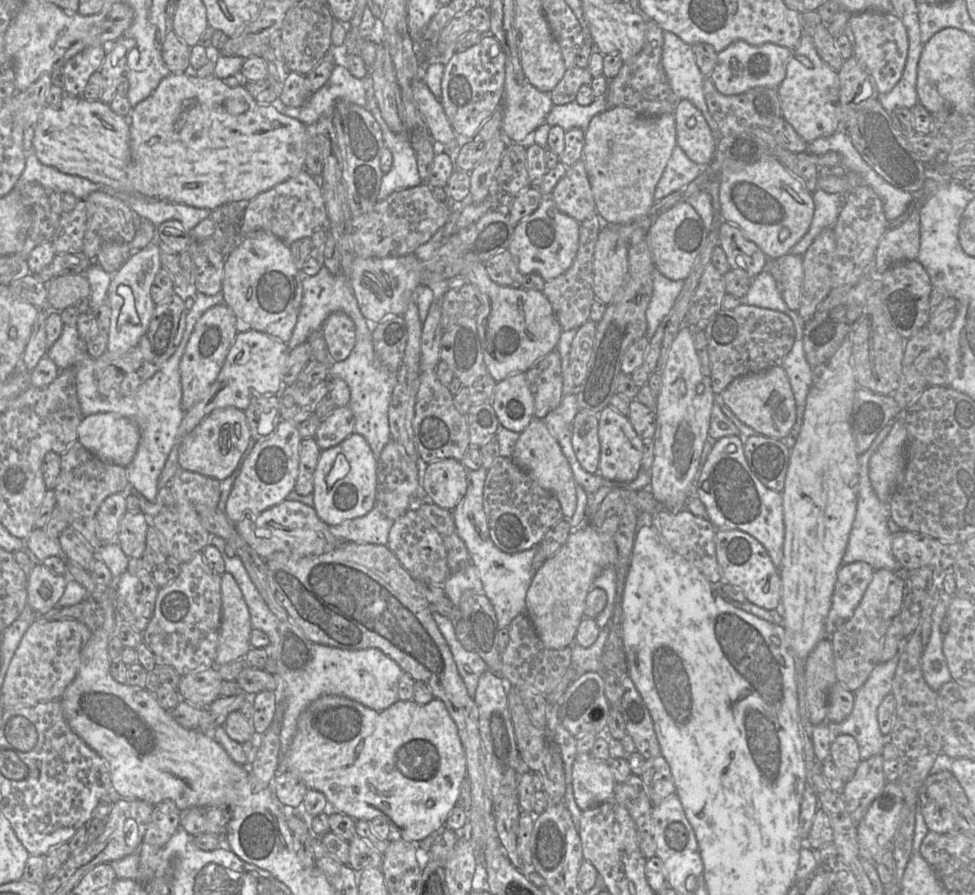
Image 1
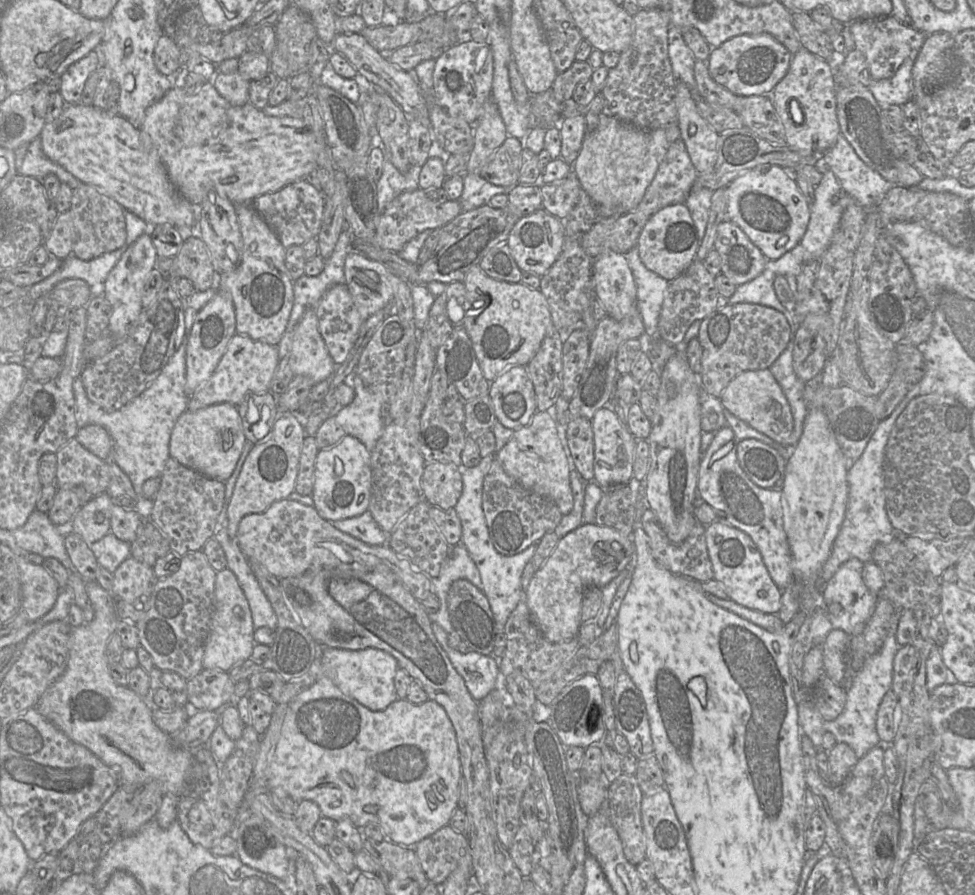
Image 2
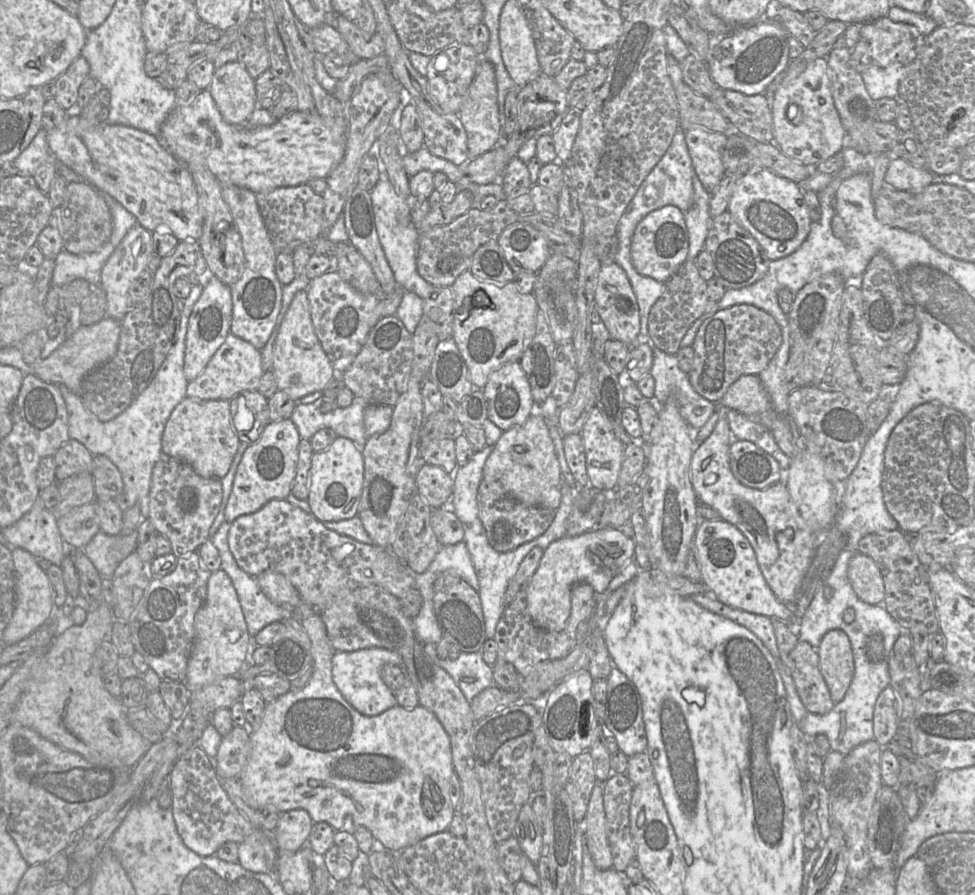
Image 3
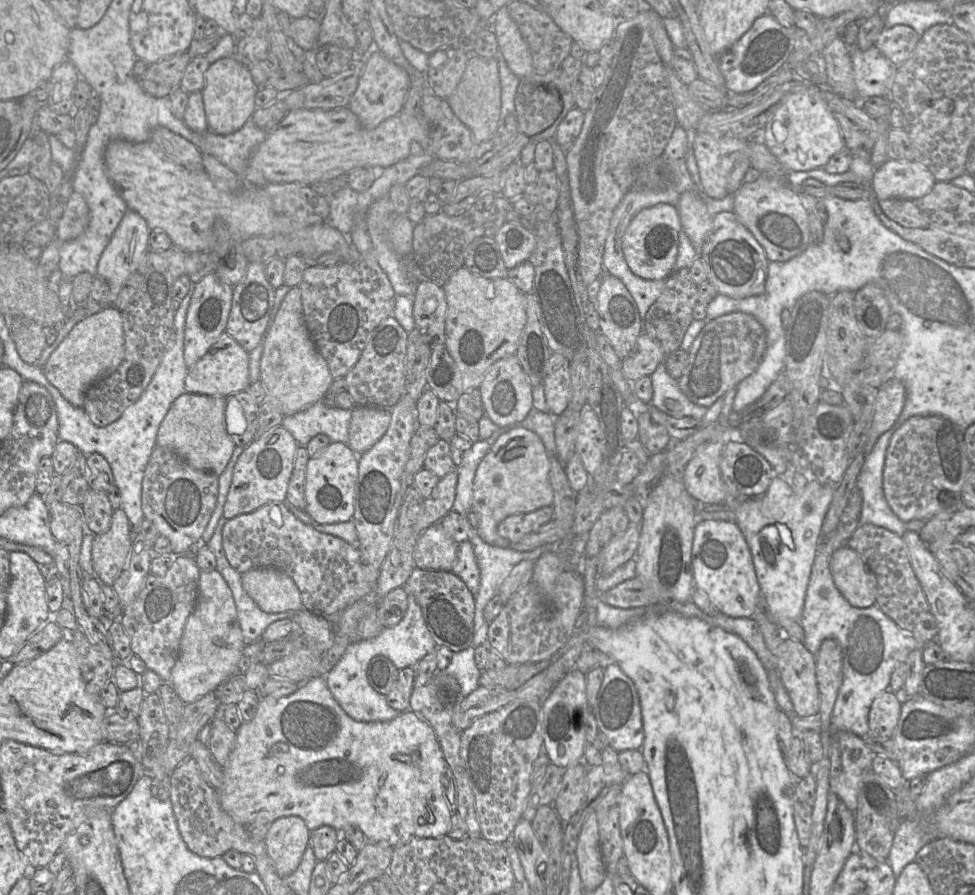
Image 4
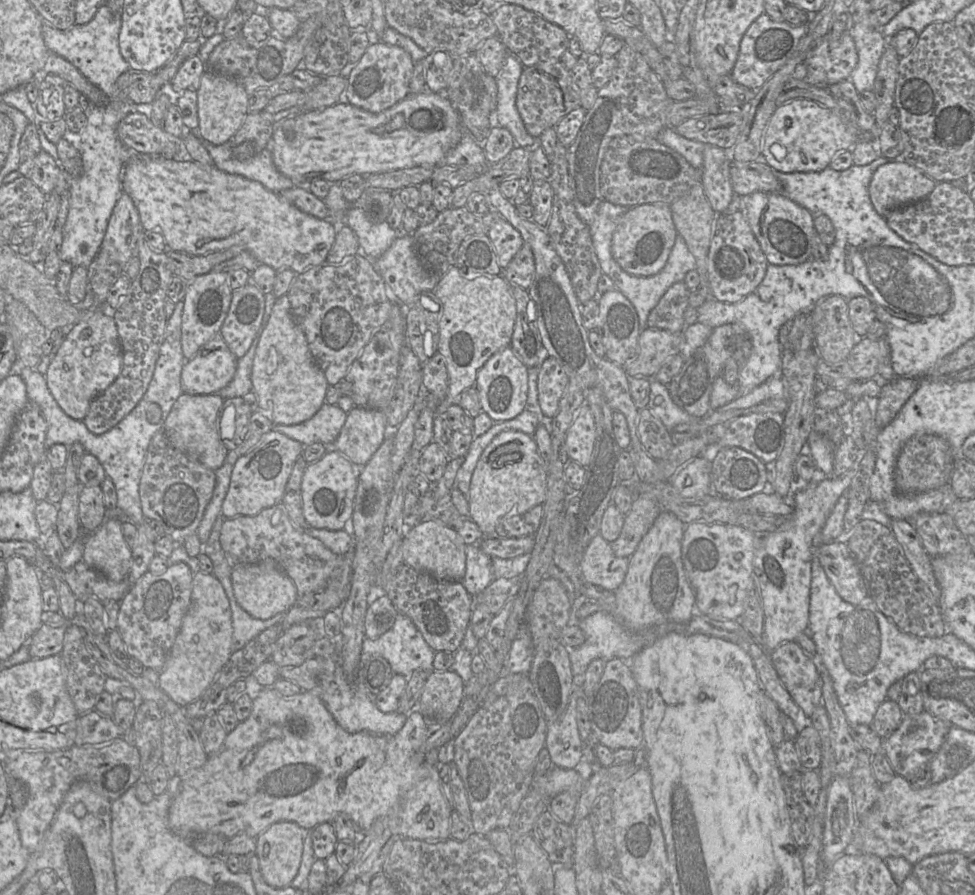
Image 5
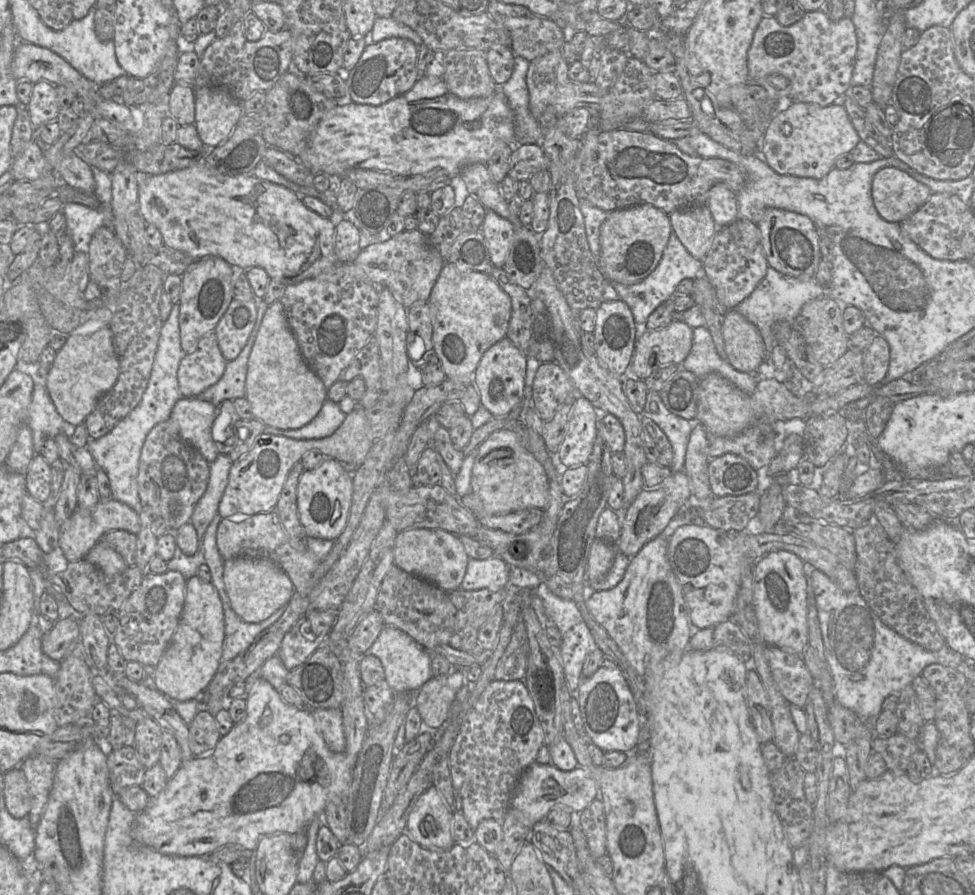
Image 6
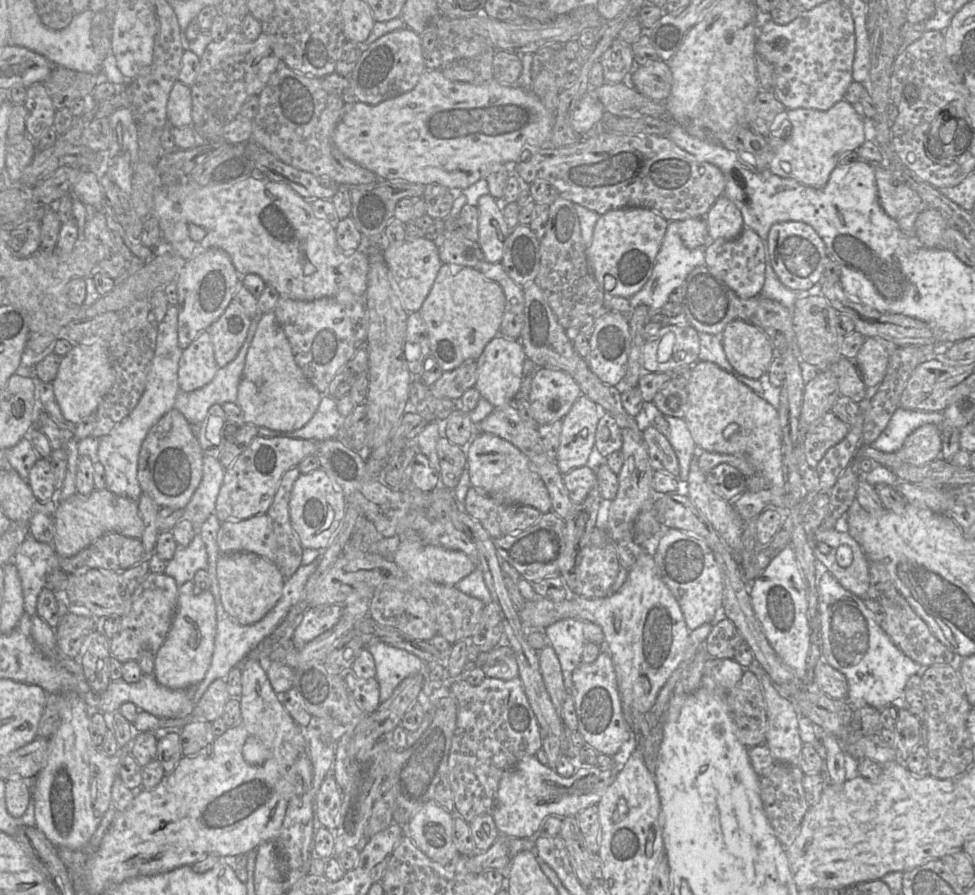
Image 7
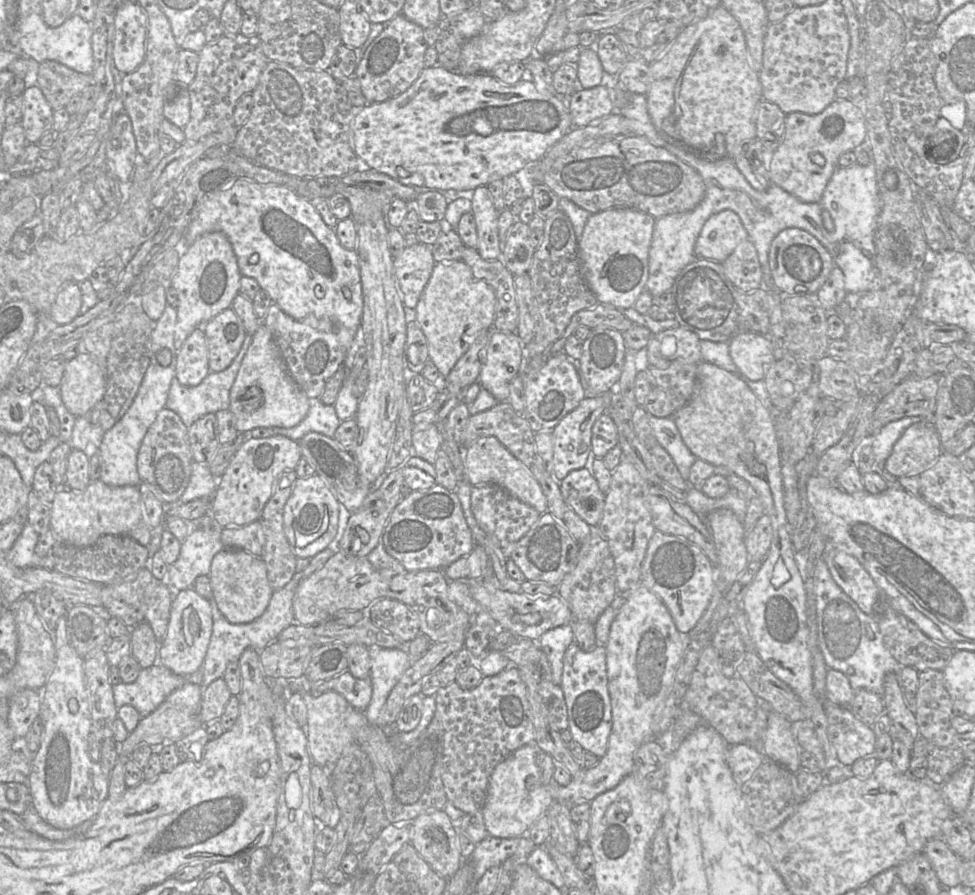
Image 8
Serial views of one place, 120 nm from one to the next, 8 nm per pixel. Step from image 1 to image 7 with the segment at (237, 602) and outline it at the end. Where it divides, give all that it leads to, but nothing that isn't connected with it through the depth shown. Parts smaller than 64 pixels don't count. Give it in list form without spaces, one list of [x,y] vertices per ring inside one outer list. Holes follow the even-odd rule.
[[[194,581],[179,587],[176,612],[167,637],[155,655],[154,676],[169,689],[198,685],[212,660],[217,633],[216,604],[209,590],[201,590]]]

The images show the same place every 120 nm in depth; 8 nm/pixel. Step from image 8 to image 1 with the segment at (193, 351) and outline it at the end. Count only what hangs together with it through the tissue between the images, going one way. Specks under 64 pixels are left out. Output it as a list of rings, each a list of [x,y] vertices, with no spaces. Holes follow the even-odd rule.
[[[255,330],[238,332],[230,347],[218,377],[203,397],[188,411],[178,429],[177,442],[189,434],[207,415],[216,409],[234,407],[245,411],[252,398],[279,395],[290,349],[276,336]]]

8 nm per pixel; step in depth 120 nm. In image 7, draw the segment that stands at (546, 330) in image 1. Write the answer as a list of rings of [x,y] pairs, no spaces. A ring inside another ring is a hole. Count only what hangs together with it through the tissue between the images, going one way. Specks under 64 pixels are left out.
[[[443,264],[437,274],[431,291],[419,312],[427,326],[431,354],[443,372],[459,367],[466,360],[477,360],[485,346],[500,332],[505,309],[505,295],[502,287],[472,267]]]

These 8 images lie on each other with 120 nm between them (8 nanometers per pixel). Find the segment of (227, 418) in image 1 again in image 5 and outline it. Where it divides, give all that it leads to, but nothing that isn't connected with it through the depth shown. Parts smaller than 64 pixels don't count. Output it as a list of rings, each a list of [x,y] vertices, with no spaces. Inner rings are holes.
[[[182,393],[174,403],[163,430],[169,442],[179,451],[199,461],[207,468],[216,471],[228,454],[217,430],[217,414],[224,402],[218,394],[190,395]]]

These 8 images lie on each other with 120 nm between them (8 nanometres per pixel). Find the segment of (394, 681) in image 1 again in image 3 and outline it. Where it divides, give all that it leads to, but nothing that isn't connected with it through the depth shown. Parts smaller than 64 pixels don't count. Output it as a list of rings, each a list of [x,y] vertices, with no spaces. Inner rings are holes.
[[[380,647],[356,651],[335,651],[332,656],[332,679],[345,700],[359,713],[376,716],[397,705],[395,695],[383,682],[380,670],[384,664],[402,667],[401,656],[392,650]]]

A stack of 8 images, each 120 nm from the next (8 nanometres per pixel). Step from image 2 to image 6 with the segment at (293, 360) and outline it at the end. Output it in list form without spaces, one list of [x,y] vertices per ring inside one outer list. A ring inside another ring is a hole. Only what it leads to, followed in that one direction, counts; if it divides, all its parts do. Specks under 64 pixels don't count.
[[[280,300],[268,305],[252,346],[245,397],[255,419],[281,430],[299,429],[308,424],[327,398],[323,382],[302,356]]]

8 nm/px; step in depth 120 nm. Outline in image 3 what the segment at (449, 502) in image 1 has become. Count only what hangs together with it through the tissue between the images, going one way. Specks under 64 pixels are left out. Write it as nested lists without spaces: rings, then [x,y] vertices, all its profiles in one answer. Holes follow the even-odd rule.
[[[422,464],[416,474],[417,493],[432,508],[447,507],[454,488],[453,473],[431,464]]]

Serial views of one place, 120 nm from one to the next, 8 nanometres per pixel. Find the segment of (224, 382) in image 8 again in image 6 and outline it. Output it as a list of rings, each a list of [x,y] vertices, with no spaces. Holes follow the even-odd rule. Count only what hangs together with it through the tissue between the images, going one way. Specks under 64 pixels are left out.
[[[263,298],[254,299],[257,305],[257,319],[245,347],[236,359],[227,362],[225,371],[220,380],[197,396],[216,407],[224,400],[235,400],[245,397],[249,355],[264,314],[268,308],[268,304]]]

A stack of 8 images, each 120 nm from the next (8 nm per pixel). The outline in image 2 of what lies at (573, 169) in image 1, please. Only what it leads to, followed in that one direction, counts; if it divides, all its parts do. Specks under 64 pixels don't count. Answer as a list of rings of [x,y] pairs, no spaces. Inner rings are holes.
[[[573,170],[561,180],[542,184],[542,208],[559,219],[565,219],[577,204],[581,188]]]

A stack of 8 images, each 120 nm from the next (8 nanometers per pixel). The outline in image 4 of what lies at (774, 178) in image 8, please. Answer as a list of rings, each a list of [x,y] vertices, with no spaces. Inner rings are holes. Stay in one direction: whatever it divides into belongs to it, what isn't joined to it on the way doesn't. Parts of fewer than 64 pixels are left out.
[[[807,83],[796,85],[787,94],[765,125],[761,139],[785,171],[823,168],[829,159],[845,148],[839,124],[821,98],[821,90]]]

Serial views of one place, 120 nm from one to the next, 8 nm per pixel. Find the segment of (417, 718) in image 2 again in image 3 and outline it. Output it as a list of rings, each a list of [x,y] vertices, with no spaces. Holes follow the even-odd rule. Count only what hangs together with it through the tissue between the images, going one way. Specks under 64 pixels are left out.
[[[302,602],[291,610],[293,615],[299,619],[311,642],[312,675],[303,688],[290,690],[275,701],[267,703],[260,725],[257,729],[251,731],[251,753],[246,767],[239,777],[246,802],[251,807],[260,810],[266,806],[273,806],[280,813],[294,809],[304,809],[308,812],[313,823],[327,822],[334,831],[343,830],[352,833],[356,827],[364,826],[372,833],[378,846],[389,851],[402,851],[430,835],[446,831],[456,813],[450,796],[451,778],[455,771],[450,738],[437,717],[430,710],[420,705],[413,709],[405,709],[396,705],[376,716],[365,716],[359,713],[345,700],[333,682],[332,656],[335,650],[328,639],[326,627],[319,611]]]

